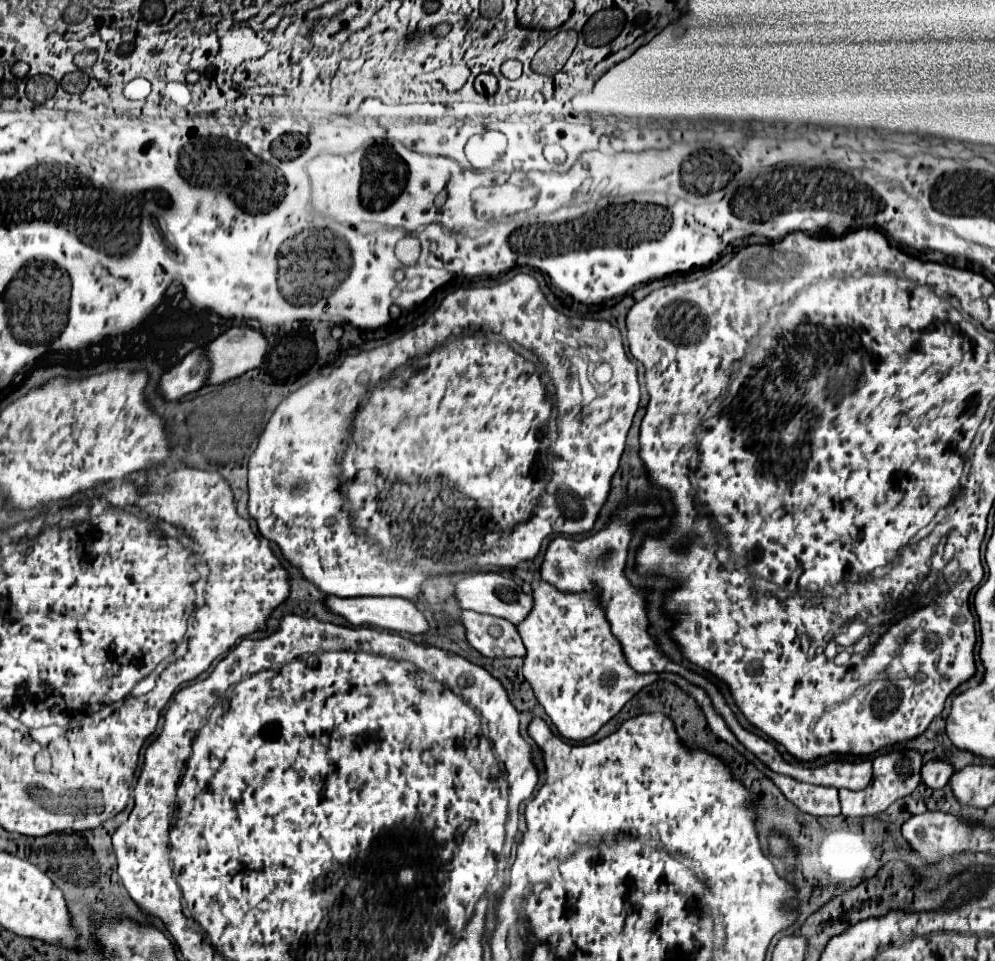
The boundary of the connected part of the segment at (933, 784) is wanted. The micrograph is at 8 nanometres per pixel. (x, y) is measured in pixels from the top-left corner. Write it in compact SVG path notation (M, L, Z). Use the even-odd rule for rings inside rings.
M930 760L922 768L922 782L934 790L944 788L954 774L954 766L946 760Z

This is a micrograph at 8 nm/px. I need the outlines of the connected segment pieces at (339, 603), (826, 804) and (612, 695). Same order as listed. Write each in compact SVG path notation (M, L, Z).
M328 596L326 606L340 614L342 618L346 618L350 624L360 626L360 624L372 624L372 626L380 626L380 628L388 628L394 632L408 632L414 636L426 634L430 632L430 624L428 620L418 612L418 608L404 598L384 598L384 596L360 596L360 598L338 598L338 596Z
M756 762L756 768L764 772L798 810L812 814L812 816L838 816L840 814L840 802L838 802L836 788L812 786L812 784L798 782L790 776L780 776L772 772L770 768L766 768L762 762Z
M532 580L532 600L532 612L518 626L526 646L522 674L532 684L538 702L564 738L584 740L594 736L634 694L664 678L688 690L706 714L712 732L724 740L724 730L728 730L728 726L716 716L704 688L698 688L672 672L640 674L626 664L620 642L612 638L606 612L600 608L600 600L596 600L596 588L592 588L592 592L560 592L544 580Z

